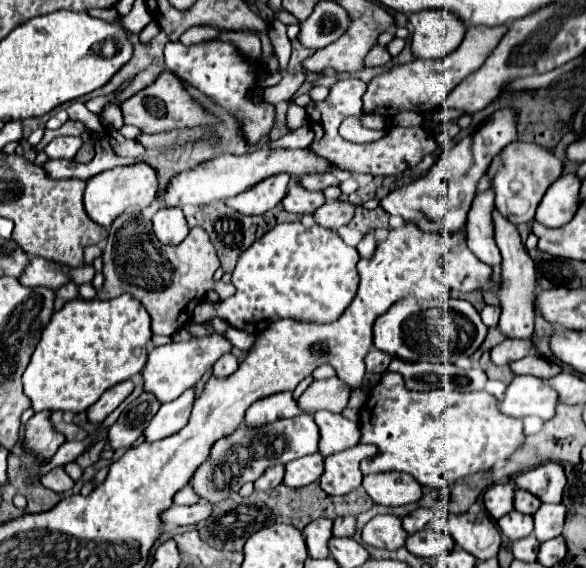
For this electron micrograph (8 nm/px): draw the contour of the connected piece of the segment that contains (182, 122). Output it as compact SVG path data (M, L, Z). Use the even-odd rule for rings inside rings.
M172 72L170 74L160 74L152 86L148 86L146 90L142 90L136 96L132 96L130 100L126 100L124 106L122 106L122 112L124 112L124 122L126 124L138 126L146 134L166 132L166 130L174 130L174 128L196 128L196 126L218 124L220 122L216 116L208 114L202 108L202 104L198 104L186 92L180 78L176 78L176 74L172 74Z

